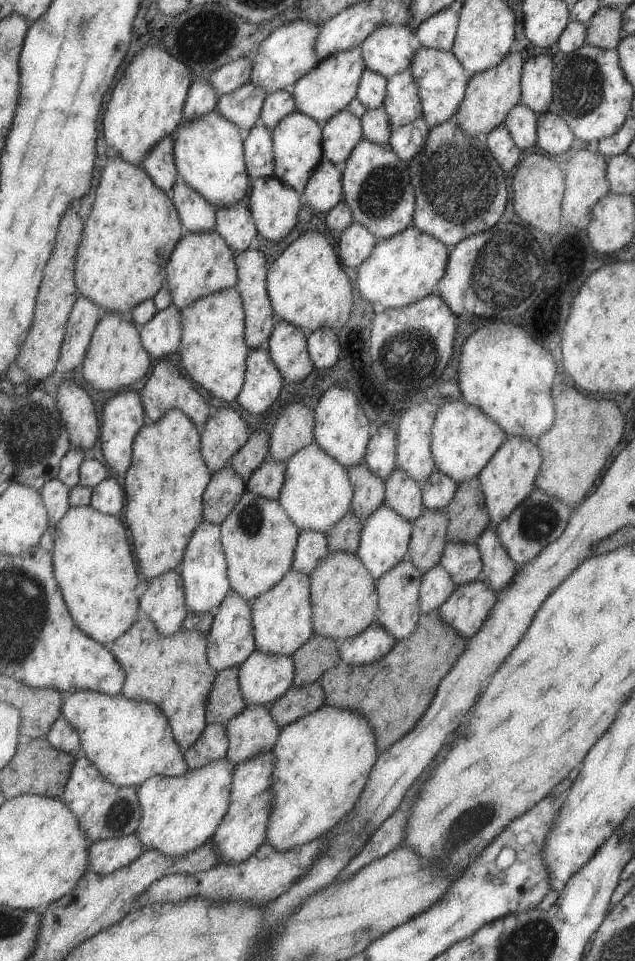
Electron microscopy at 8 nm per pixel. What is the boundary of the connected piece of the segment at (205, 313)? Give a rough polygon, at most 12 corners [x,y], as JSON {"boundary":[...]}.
{"boundary":[[236,287],[181,311],[178,352],[212,396],[242,390],[251,349]]}

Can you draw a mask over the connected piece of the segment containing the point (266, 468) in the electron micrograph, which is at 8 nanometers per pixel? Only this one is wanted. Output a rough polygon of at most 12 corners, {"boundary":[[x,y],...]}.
{"boundary":[[268,456],[247,480],[248,491],[278,499],[286,462]]}

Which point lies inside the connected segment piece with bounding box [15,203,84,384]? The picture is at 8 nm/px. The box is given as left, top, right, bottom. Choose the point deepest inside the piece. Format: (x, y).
(40, 352)

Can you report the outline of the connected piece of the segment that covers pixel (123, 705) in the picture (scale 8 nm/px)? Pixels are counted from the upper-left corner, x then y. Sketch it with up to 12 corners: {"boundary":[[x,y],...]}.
{"boundary":[[63,693],[62,716],[119,787],[189,770],[154,703]]}

